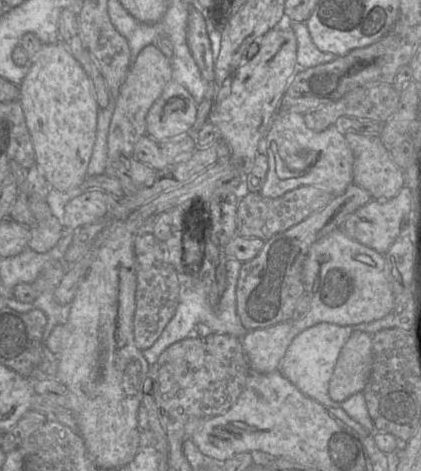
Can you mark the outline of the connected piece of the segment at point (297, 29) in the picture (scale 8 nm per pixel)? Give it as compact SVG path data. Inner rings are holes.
M291 22L297 40L297 64L299 69L307 69L332 62L337 55L320 51L312 41L306 22Z

